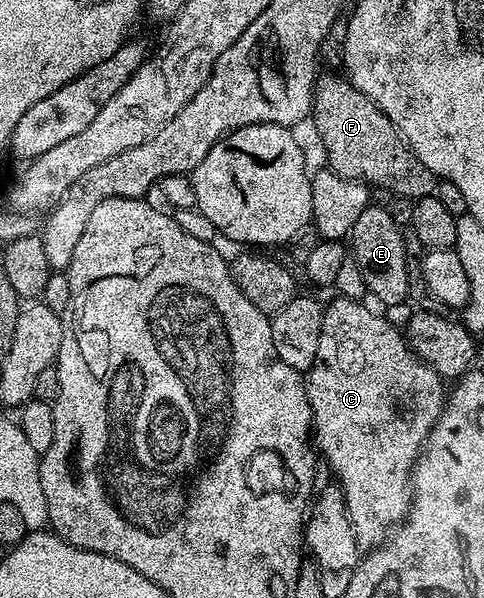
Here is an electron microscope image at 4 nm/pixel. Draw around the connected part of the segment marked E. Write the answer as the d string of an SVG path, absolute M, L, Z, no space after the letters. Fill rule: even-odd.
M372 204L357 216L357 224L353 224L349 235L349 254L357 268L361 268L361 277L365 279L367 293L372 299L375 297L387 306L408 301L409 272L403 230L393 216L389 216L386 205Z

